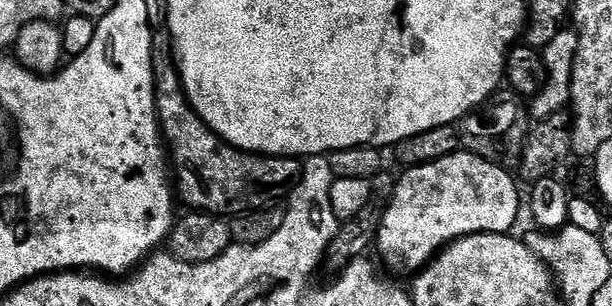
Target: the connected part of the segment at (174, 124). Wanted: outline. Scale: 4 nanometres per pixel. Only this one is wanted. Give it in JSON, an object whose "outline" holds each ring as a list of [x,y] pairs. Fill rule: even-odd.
{"outline":[[[163,34],[160,40],[158,37],[151,53],[155,75],[155,109],[159,115],[159,126],[173,161],[173,180],[177,185],[178,199],[182,203],[184,200],[188,209],[227,214],[230,208],[263,206],[274,201],[278,192],[286,193],[298,184],[301,164],[296,157],[242,152],[240,148],[222,140],[199,117],[183,91],[183,79],[179,77],[179,65],[173,55],[170,35]]]}

